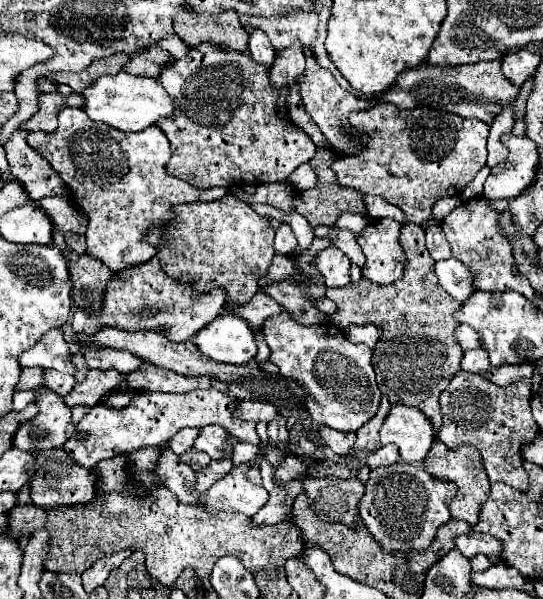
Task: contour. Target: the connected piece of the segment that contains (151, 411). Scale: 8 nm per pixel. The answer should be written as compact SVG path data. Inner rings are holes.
M216 388L194 390L194 392L186 392L186 394L142 392L136 396L136 400L132 400L132 404L128 408L122 408L122 410L108 408L104 404L92 406L88 416L84 416L78 422L80 430L88 432L88 440L84 444L76 444L76 440L72 440L72 444L68 444L68 448L64 448L64 450L76 464L90 470L100 460L114 458L116 454L134 452L144 446L166 444L178 432L178 428L184 428L184 426L204 428L210 424L228 428L228 432L232 432L232 436L236 436L236 440L240 440L240 442L260 444L260 438L256 434L256 422L240 420L238 416L234 416L234 410L236 410L236 404L224 392L220 392Z

